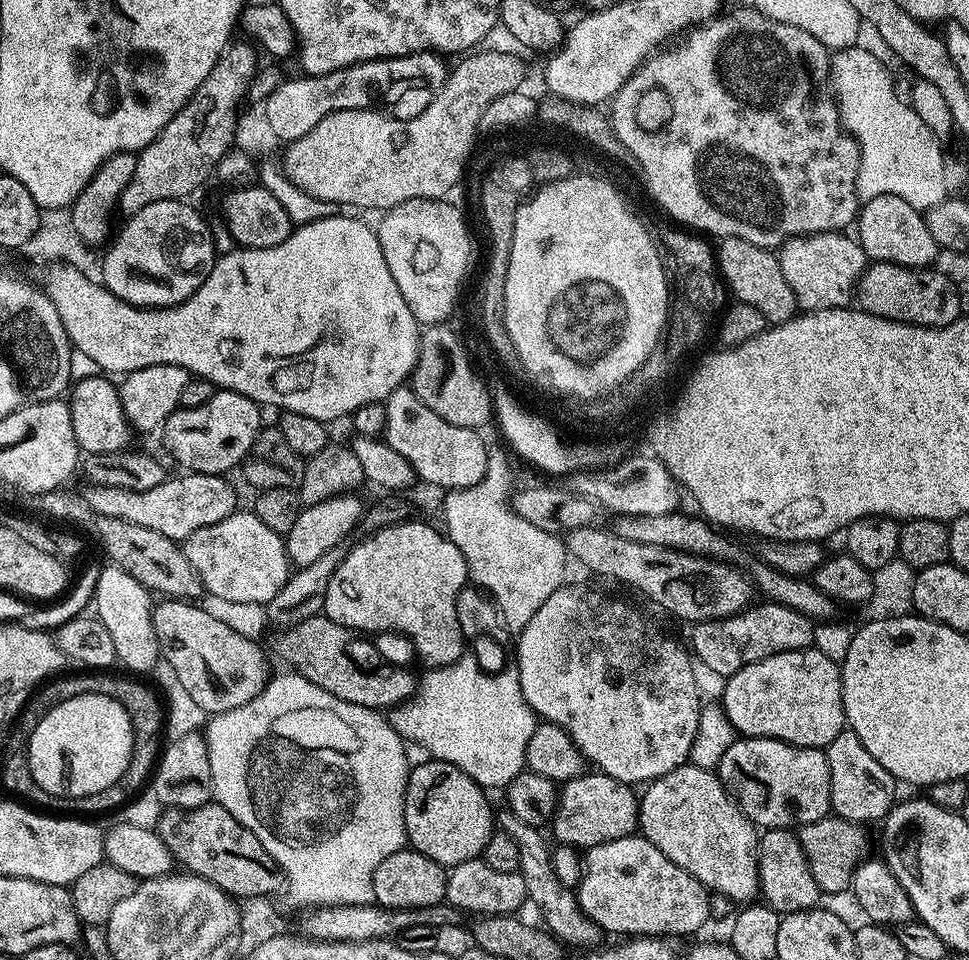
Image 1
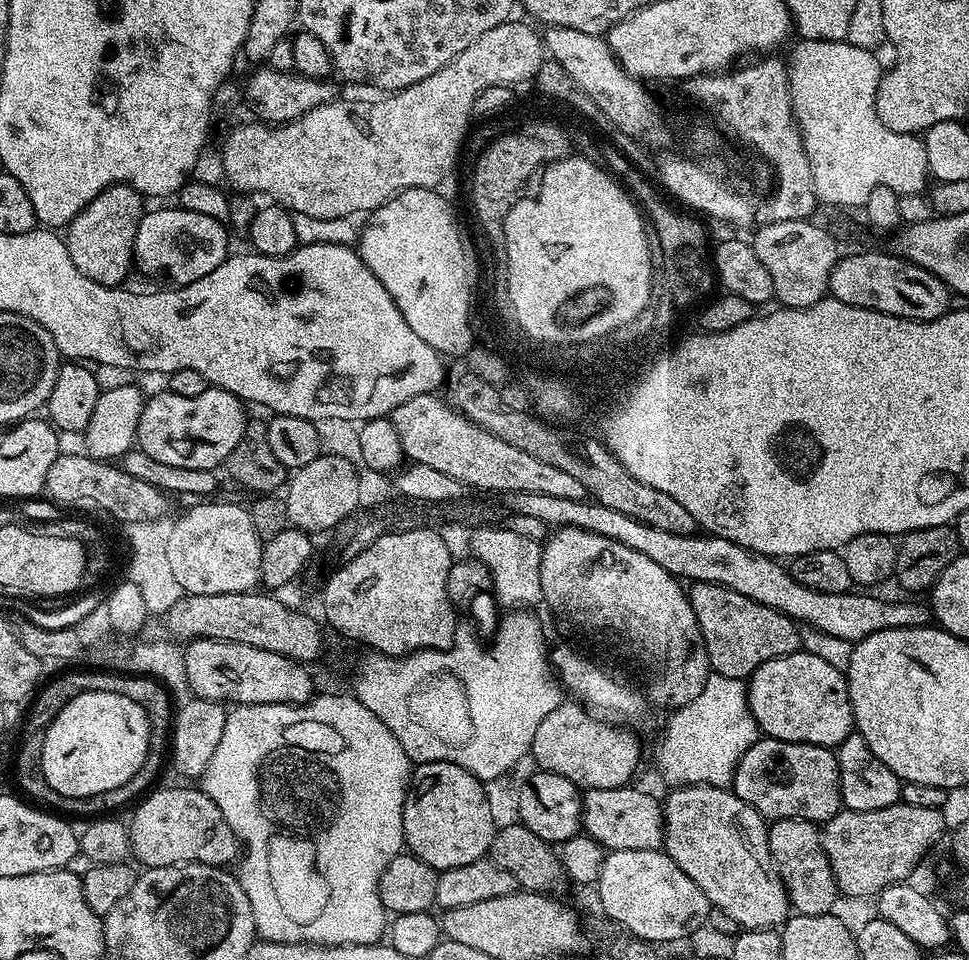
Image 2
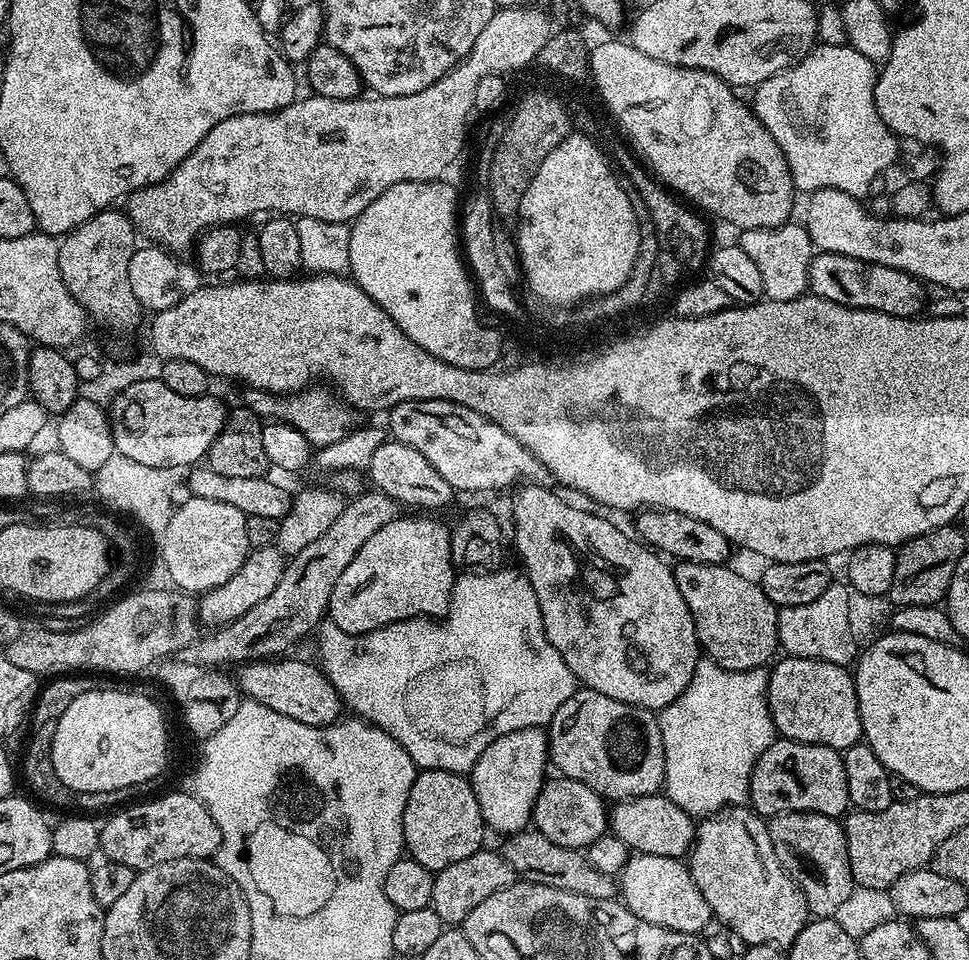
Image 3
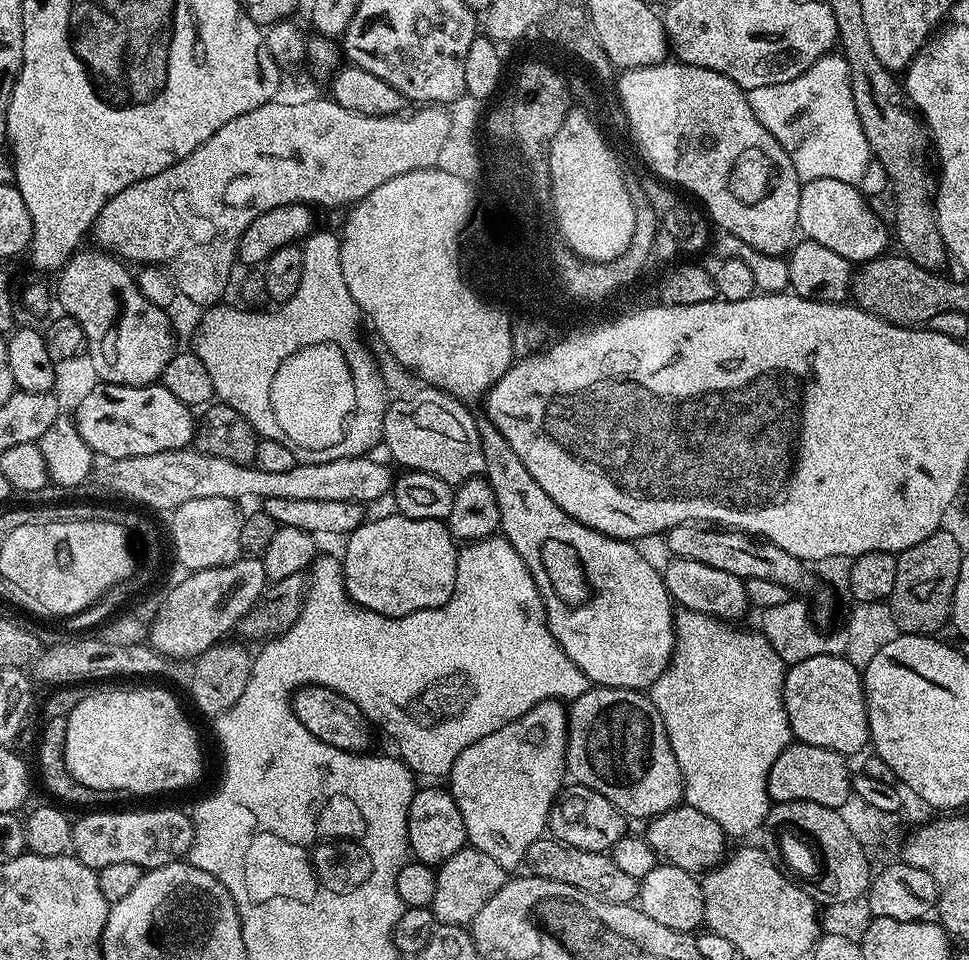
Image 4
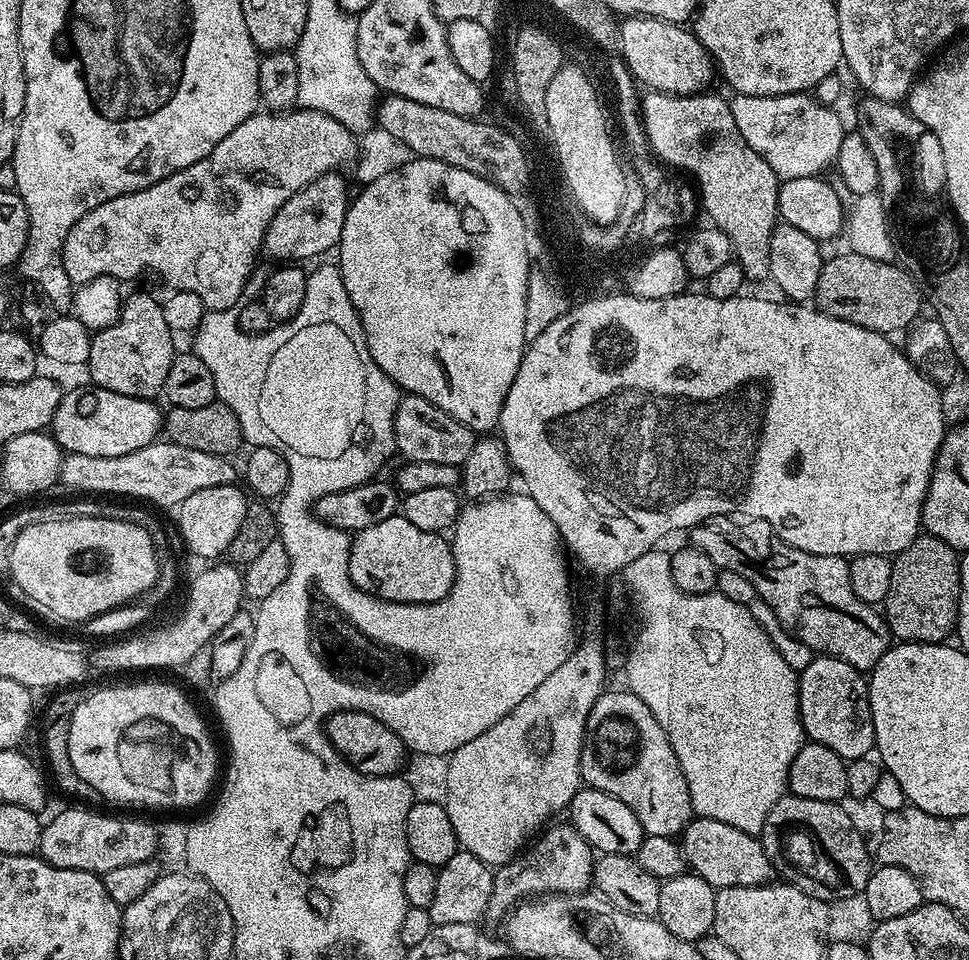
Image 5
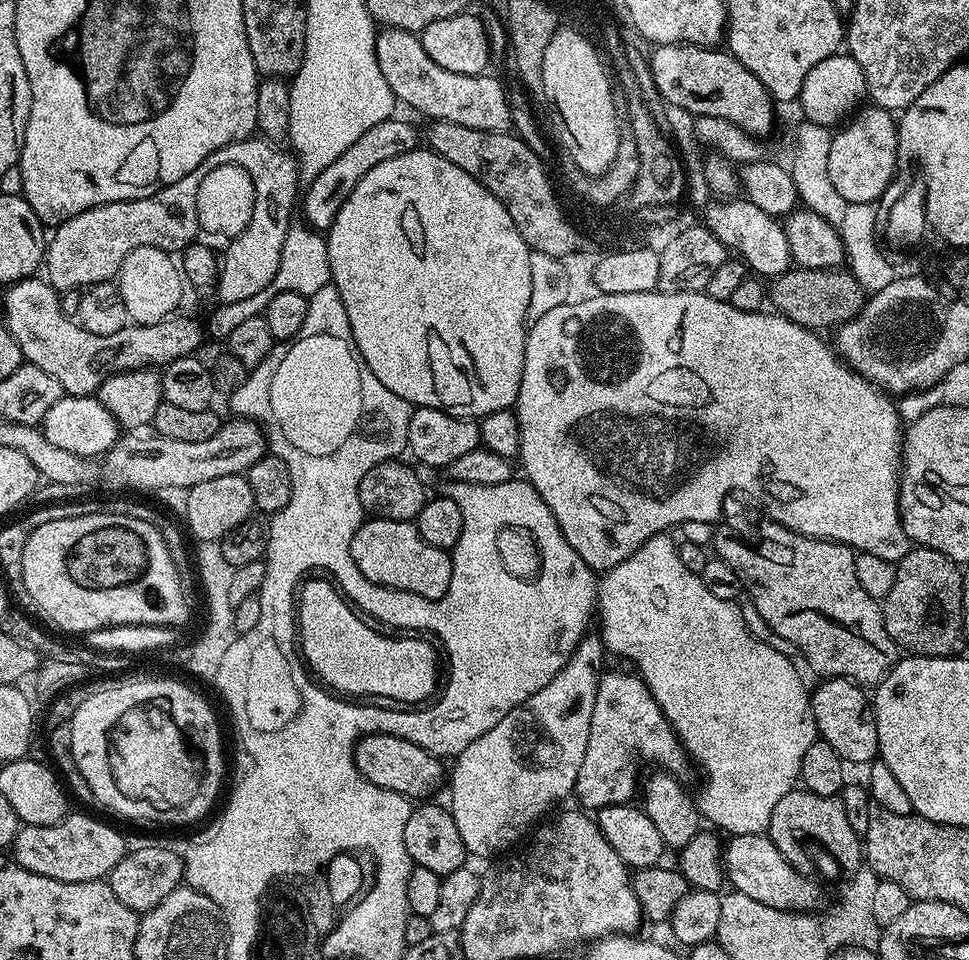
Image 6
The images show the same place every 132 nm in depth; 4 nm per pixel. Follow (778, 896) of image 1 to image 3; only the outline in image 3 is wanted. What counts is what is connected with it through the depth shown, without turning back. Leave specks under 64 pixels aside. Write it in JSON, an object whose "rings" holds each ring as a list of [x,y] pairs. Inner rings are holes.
{"rings":[[[787,812],[771,817],[767,826],[770,846],[774,846],[778,862],[803,892],[809,913],[816,918],[832,918],[854,887],[843,823],[817,812]]]}

